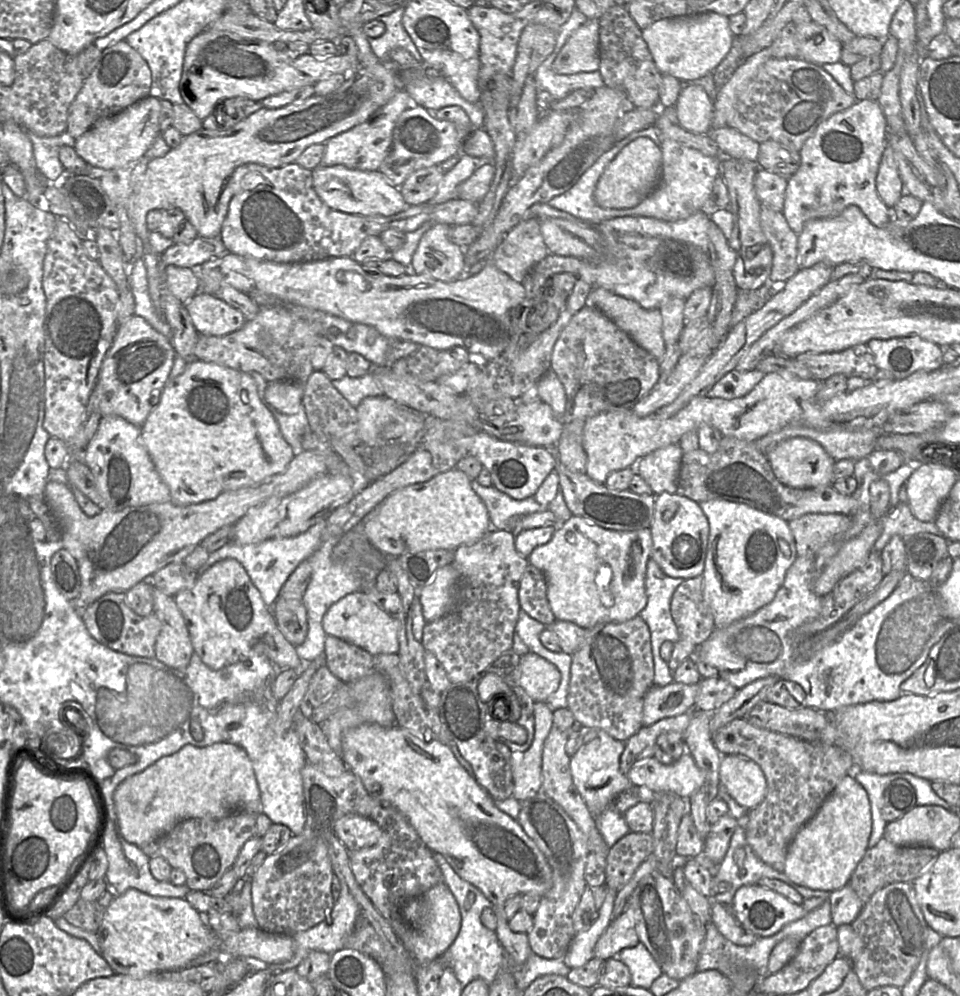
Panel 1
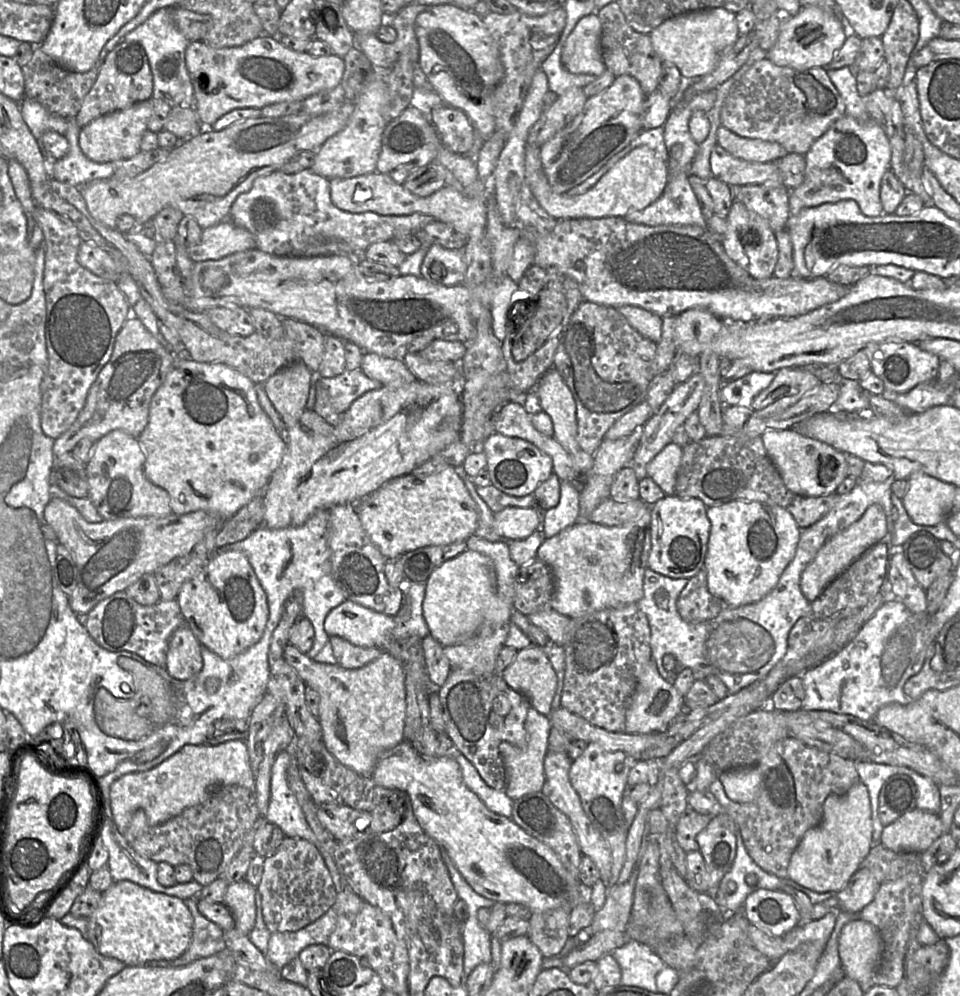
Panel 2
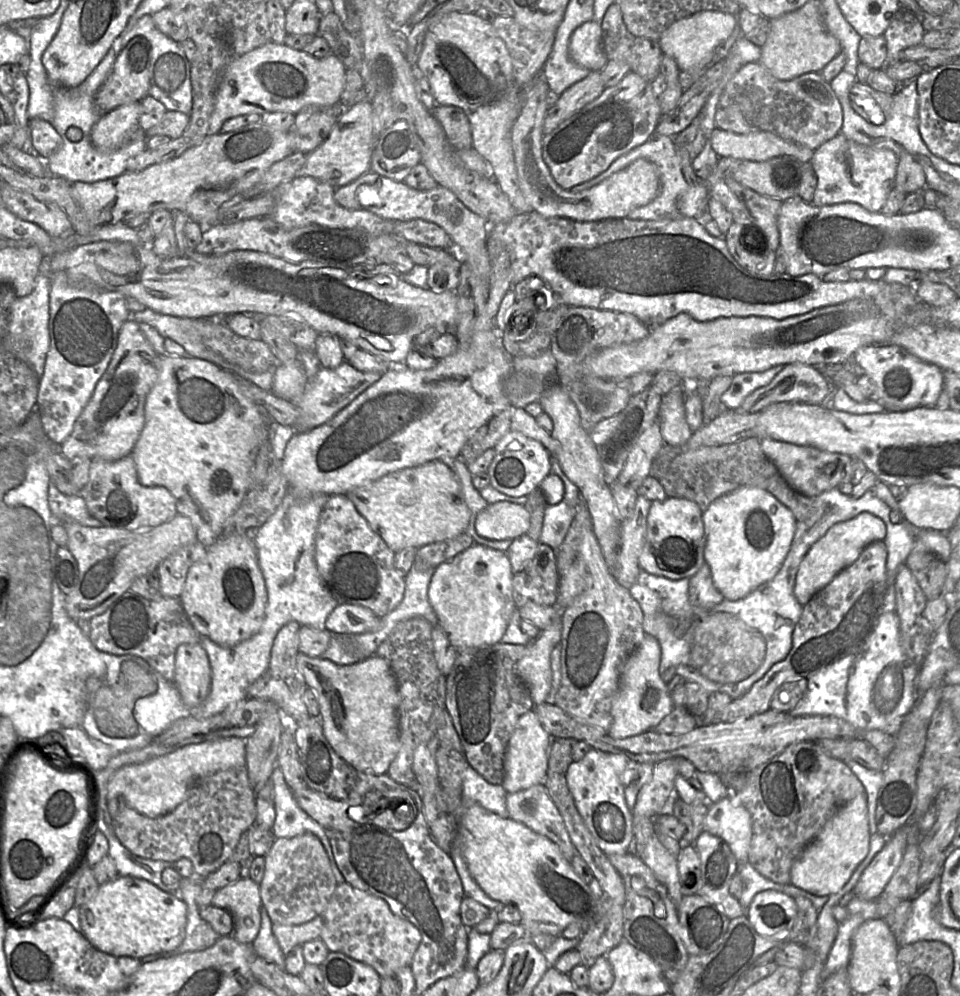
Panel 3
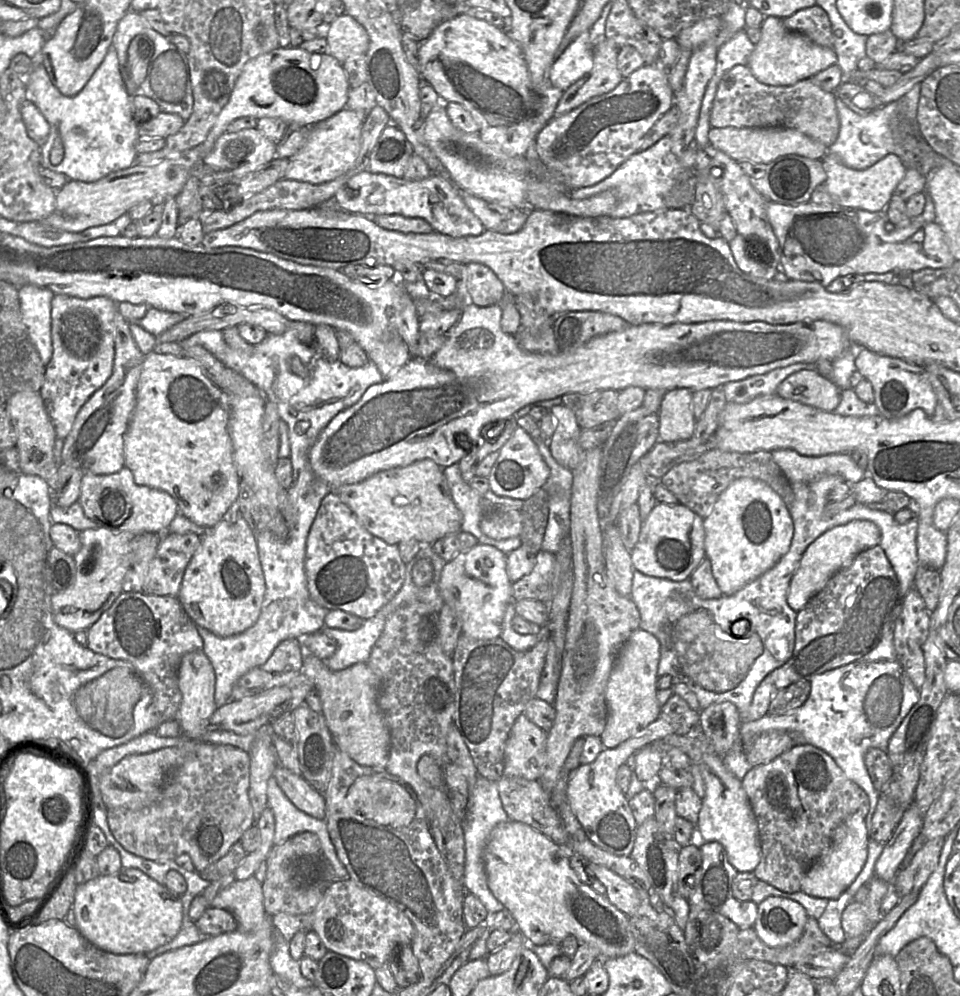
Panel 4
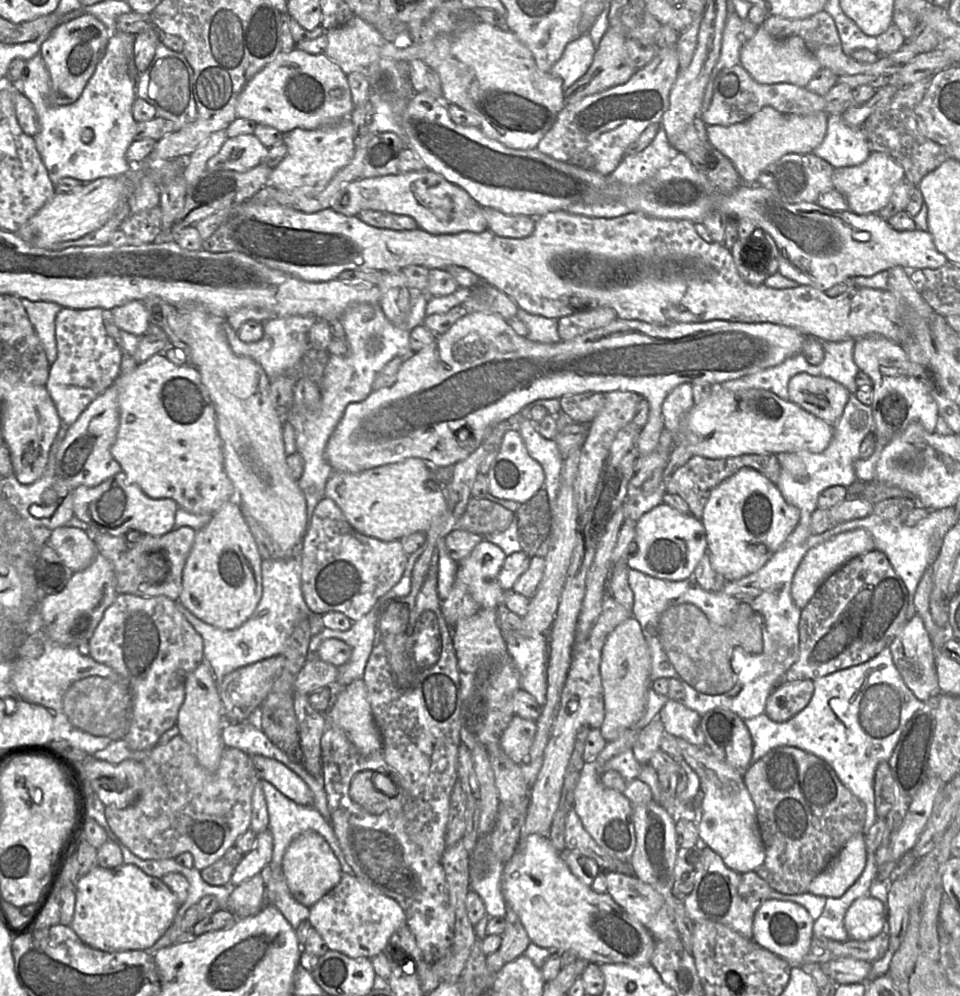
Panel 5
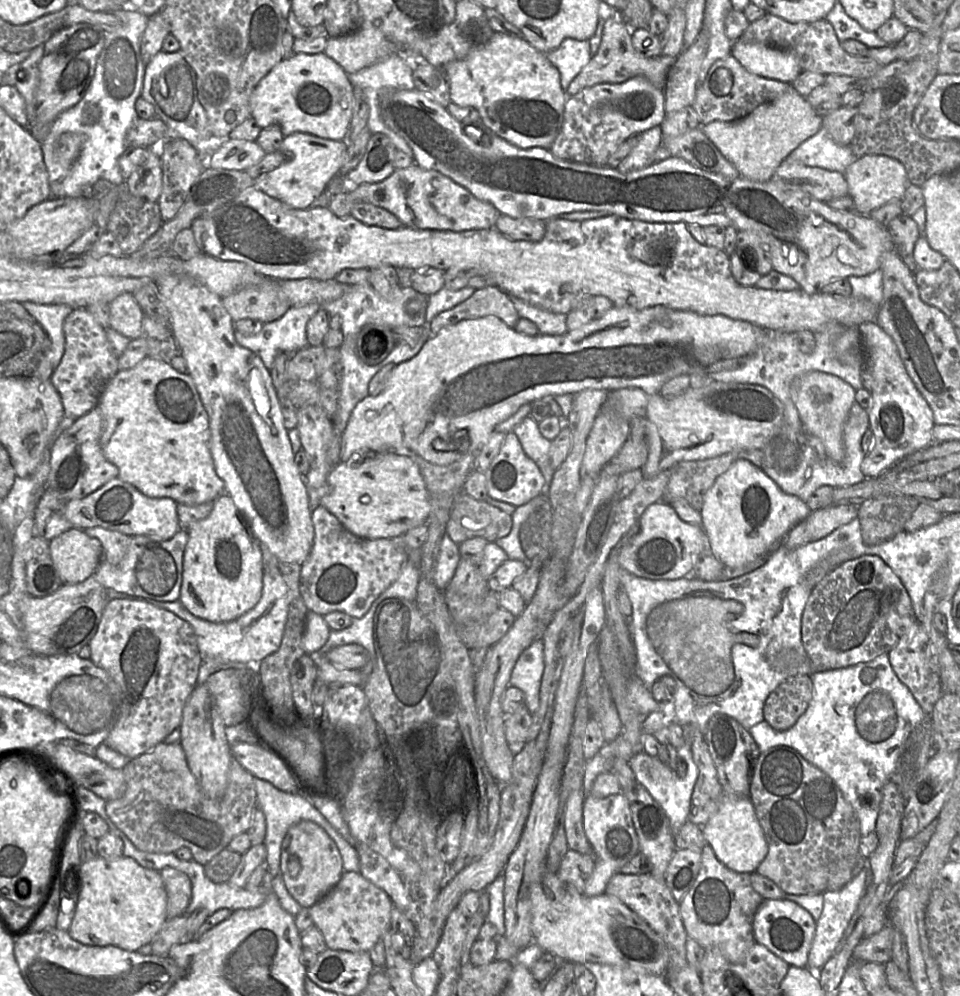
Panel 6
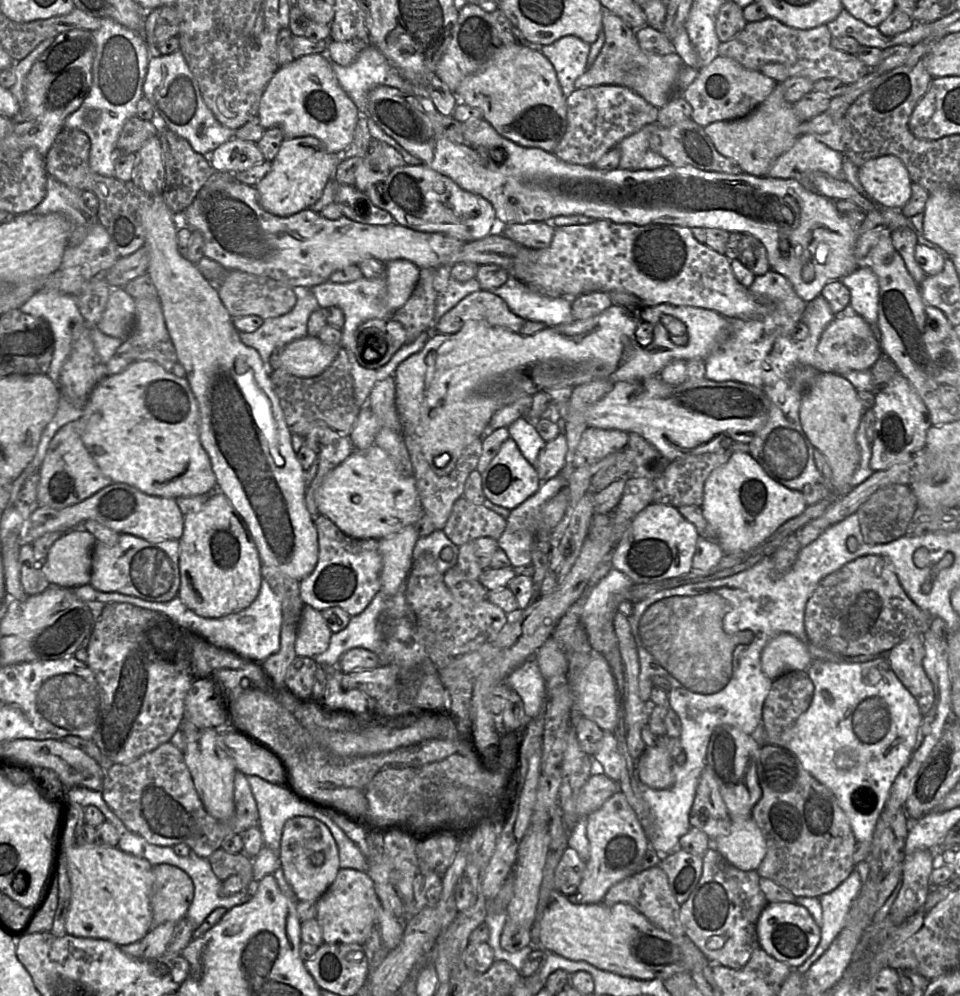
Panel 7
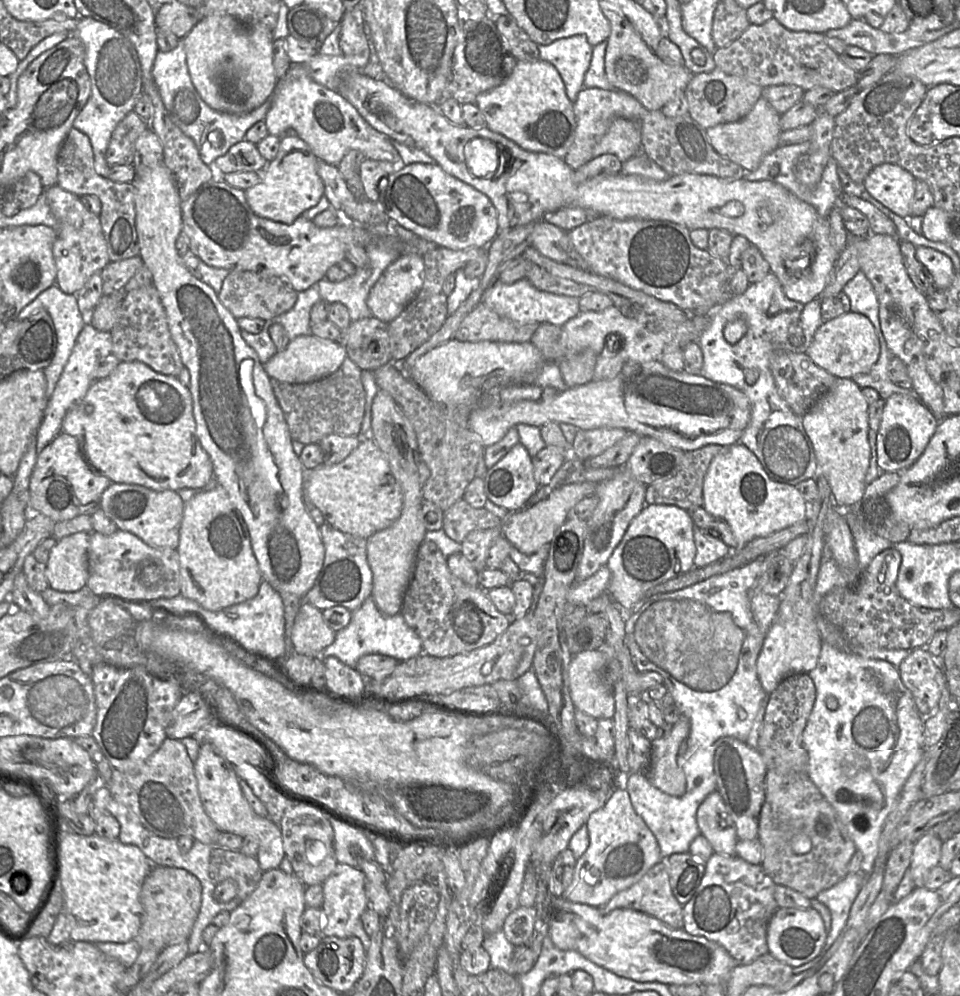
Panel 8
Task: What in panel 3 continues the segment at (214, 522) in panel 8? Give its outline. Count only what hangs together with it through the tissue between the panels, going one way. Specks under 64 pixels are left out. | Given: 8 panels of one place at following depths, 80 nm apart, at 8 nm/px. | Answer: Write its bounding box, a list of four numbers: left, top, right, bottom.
[179,533,267,647]

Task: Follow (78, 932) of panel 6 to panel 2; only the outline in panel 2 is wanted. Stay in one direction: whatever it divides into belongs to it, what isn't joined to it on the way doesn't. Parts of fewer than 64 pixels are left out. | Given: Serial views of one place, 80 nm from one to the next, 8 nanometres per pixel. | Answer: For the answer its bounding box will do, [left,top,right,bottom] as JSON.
[87,880,193,966]

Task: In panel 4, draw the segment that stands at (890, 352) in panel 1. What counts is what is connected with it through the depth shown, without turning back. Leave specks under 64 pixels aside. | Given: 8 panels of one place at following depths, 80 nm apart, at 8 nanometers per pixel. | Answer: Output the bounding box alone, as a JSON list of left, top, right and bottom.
[855,348,938,419]

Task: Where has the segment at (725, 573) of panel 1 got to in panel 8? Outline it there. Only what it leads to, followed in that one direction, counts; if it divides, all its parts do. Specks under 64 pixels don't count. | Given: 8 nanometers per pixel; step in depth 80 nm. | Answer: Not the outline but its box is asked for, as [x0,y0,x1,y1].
[703,441,808,546]

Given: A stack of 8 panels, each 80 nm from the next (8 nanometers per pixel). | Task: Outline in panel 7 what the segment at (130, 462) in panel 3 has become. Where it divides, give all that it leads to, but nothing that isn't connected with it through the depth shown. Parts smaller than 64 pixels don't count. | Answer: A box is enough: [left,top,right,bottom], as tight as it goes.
[21,483,184,546]

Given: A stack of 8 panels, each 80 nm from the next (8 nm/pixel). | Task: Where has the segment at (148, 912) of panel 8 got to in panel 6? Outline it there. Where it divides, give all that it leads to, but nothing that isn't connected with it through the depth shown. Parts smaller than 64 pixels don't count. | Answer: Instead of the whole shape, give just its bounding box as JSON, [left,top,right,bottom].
[159,867,192,918]

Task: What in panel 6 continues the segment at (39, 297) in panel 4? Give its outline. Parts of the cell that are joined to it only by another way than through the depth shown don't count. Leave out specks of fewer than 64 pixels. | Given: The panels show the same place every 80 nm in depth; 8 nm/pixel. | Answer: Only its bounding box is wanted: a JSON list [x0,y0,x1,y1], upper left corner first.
[21,301,74,369]

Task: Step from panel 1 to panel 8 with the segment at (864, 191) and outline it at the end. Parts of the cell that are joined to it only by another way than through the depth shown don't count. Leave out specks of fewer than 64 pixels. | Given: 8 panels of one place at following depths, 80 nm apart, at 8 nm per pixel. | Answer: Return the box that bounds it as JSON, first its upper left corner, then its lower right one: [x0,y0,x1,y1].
[864,163,917,217]

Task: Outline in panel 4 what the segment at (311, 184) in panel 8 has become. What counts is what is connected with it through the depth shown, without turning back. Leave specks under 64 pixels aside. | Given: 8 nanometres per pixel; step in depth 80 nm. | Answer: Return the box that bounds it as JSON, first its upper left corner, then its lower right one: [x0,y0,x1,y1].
[284,108,365,184]

